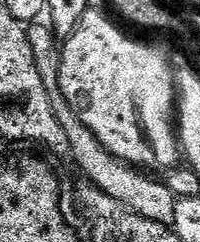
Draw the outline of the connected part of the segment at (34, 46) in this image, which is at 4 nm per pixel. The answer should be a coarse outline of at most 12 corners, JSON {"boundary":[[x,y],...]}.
{"boundary":[[52,28],[28,29],[35,66],[84,179],[135,214],[172,225],[167,184],[101,145],[59,86]]}

